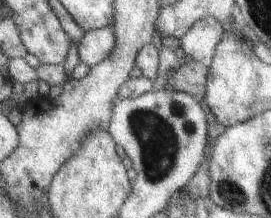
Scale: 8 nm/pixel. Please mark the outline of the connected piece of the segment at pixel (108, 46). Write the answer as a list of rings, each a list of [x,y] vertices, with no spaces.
[[[112,24],[109,26],[87,31],[79,41],[78,59],[92,67],[108,57],[115,45]]]

